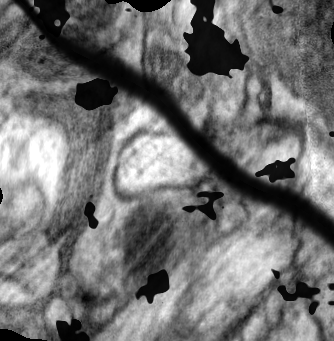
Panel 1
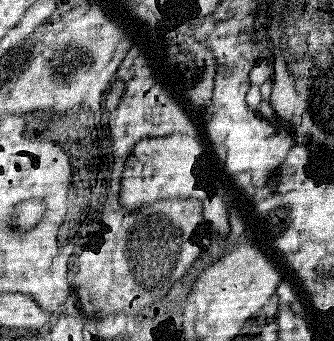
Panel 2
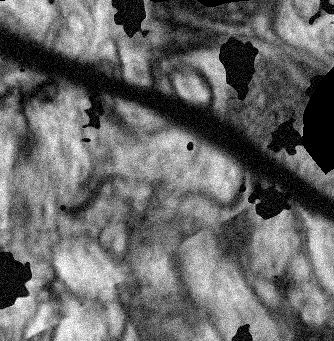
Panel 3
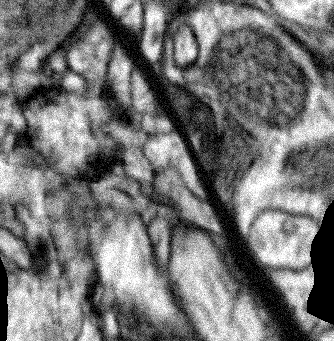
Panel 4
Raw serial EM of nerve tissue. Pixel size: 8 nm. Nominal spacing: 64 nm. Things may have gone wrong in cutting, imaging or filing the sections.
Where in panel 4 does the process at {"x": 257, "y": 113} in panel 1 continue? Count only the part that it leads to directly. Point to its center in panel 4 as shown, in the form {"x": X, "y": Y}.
{"x": 75, "y": 85}

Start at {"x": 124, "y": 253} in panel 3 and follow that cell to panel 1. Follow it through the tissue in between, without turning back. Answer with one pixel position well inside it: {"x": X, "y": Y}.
{"x": 232, "y": 214}

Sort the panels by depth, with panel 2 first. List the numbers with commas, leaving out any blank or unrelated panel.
2, 1, 3, 4

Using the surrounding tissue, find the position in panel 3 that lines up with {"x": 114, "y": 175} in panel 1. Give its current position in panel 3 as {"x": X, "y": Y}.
{"x": 244, "y": 178}

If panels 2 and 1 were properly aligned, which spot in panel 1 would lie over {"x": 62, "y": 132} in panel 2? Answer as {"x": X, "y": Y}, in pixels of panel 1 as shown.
{"x": 57, "y": 110}

